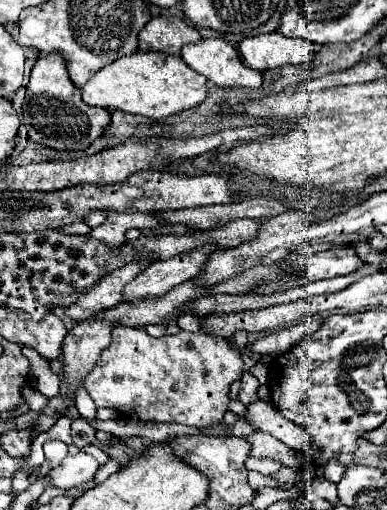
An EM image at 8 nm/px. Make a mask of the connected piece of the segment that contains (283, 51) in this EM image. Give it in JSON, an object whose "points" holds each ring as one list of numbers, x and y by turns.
{"points":[[281,32,257,34,239,42,241,62,253,70,311,62,313,54,313,44,309,40,293,40]]}

